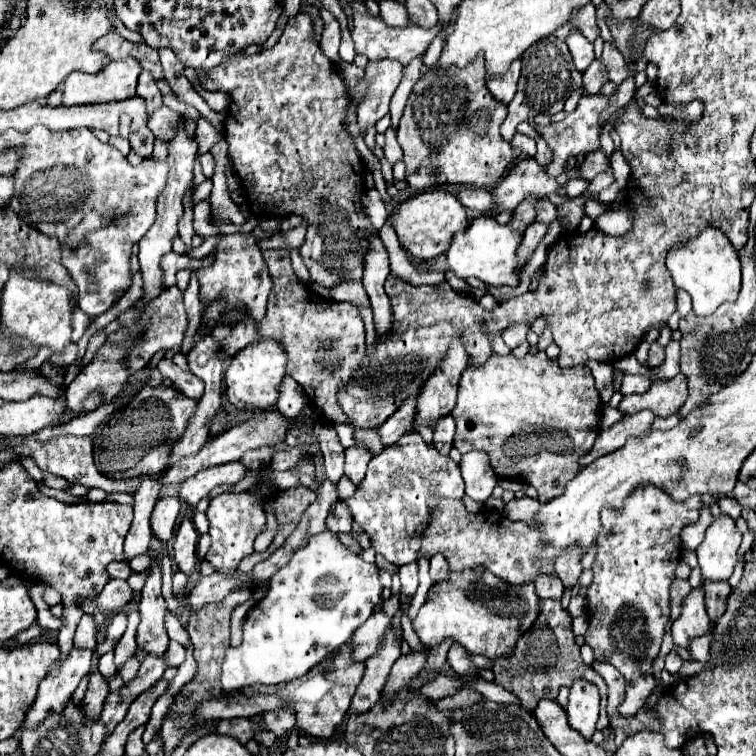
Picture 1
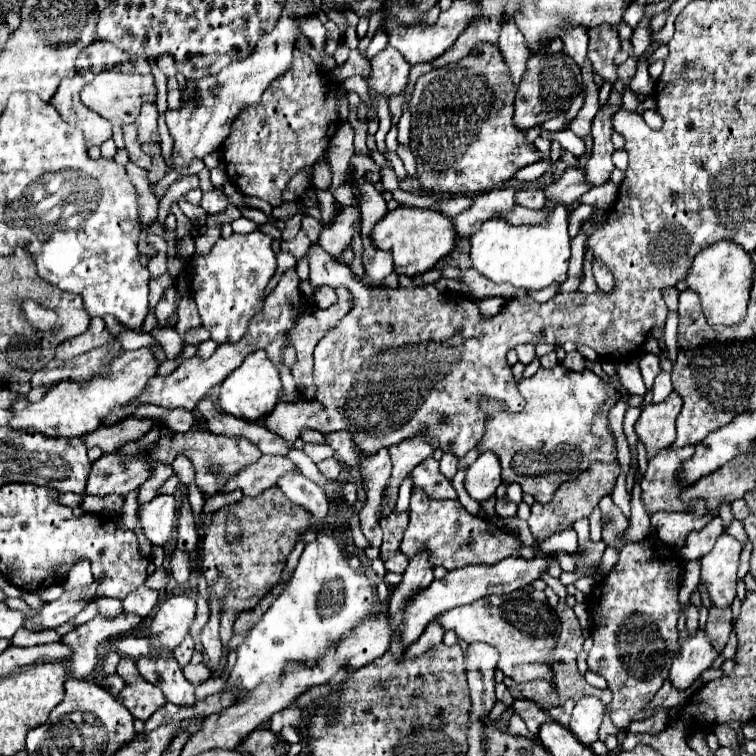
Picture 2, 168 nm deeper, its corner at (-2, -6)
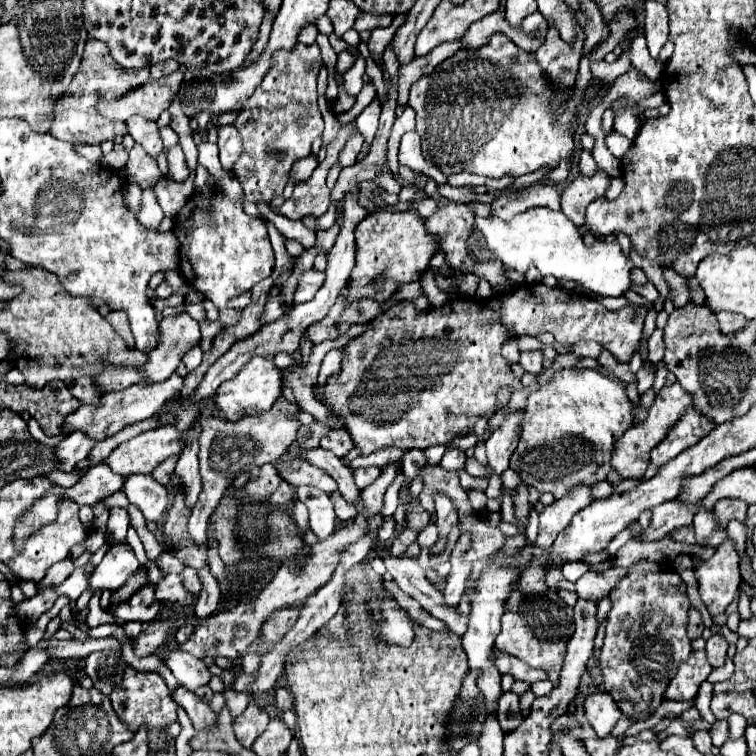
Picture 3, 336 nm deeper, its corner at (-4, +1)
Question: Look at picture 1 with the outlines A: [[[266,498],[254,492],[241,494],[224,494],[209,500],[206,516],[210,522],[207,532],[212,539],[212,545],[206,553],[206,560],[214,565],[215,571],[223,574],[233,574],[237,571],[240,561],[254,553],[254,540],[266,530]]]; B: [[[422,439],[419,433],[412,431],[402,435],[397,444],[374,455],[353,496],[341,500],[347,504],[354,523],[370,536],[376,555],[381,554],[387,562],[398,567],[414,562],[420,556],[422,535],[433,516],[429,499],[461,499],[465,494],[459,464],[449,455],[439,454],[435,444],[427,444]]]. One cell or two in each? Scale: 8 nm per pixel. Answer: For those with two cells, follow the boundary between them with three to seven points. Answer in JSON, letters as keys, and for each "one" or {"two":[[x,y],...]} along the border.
{"A":"one","B":"one"}

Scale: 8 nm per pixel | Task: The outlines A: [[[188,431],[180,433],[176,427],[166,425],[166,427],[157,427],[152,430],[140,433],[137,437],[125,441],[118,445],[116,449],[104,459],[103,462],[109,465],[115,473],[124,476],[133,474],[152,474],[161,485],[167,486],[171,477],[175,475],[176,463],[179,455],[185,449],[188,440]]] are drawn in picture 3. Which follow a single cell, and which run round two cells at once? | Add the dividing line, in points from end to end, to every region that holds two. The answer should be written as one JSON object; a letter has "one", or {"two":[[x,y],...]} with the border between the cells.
{"A":{"two":[[178,455],[174,454],[162,460],[152,470],[152,473]]}}

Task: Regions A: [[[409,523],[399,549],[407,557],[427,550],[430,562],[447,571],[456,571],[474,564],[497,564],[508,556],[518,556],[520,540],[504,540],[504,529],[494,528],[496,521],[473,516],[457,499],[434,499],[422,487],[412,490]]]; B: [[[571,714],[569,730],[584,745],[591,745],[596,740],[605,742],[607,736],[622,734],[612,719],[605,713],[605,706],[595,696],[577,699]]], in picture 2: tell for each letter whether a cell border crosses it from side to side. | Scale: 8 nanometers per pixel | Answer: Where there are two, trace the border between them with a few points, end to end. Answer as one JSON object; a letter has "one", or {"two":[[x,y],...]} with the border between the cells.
{"A":"one","B":{"two":[[606,714],[598,730],[599,739]]}}

